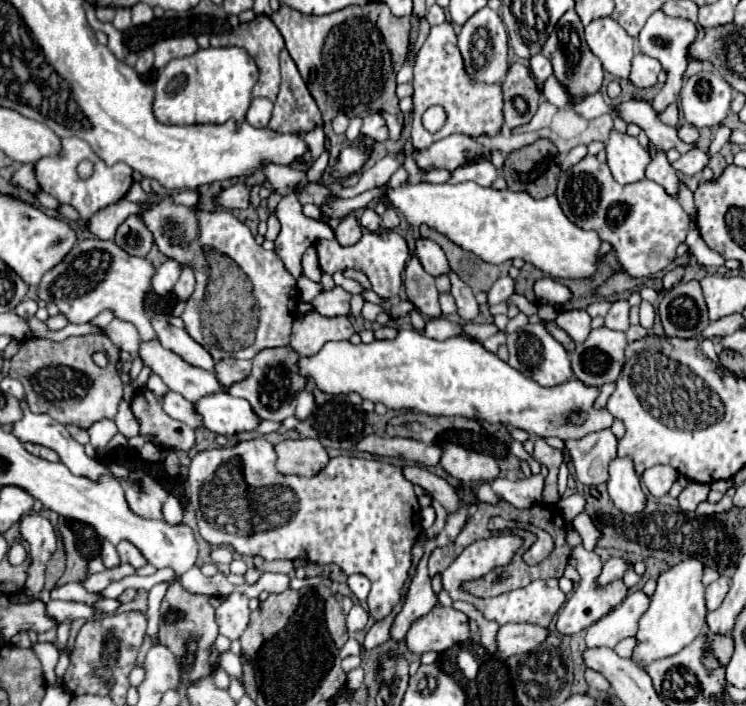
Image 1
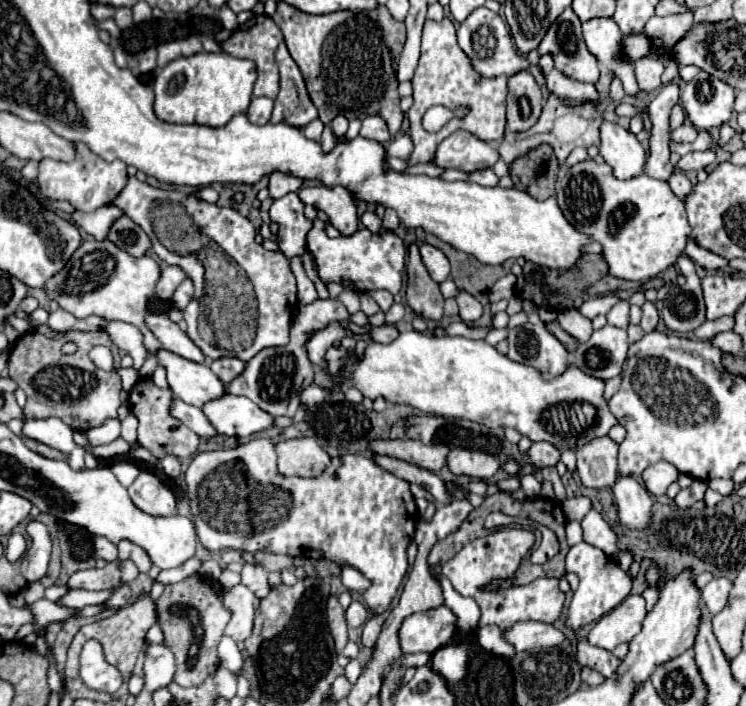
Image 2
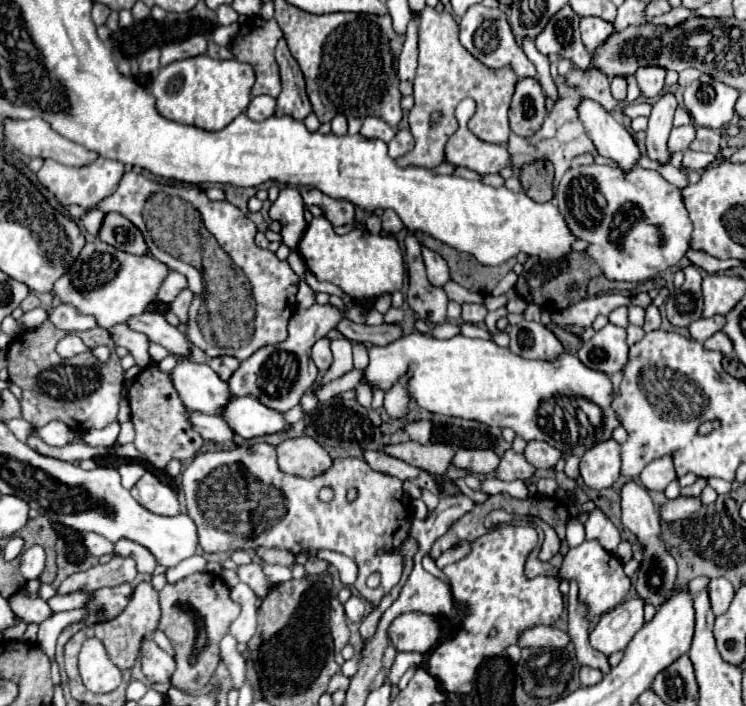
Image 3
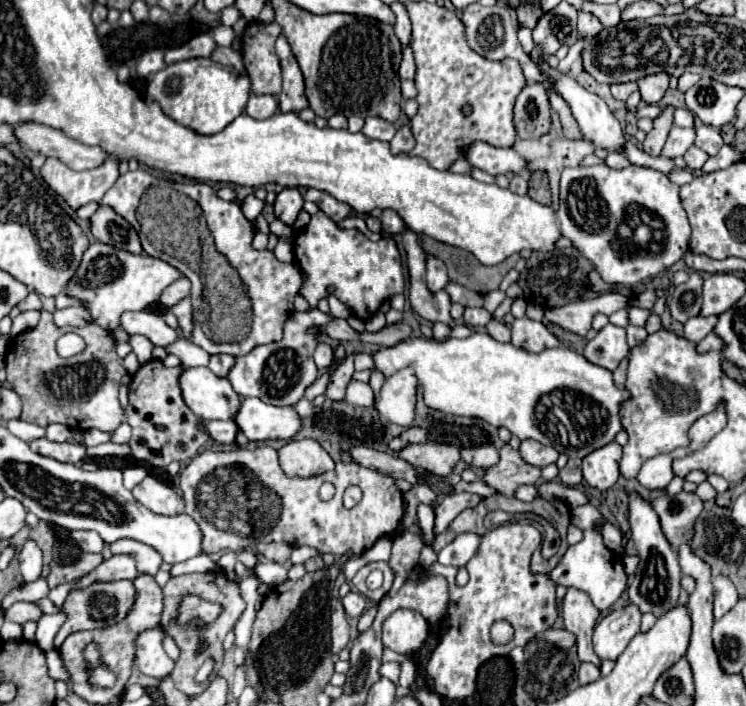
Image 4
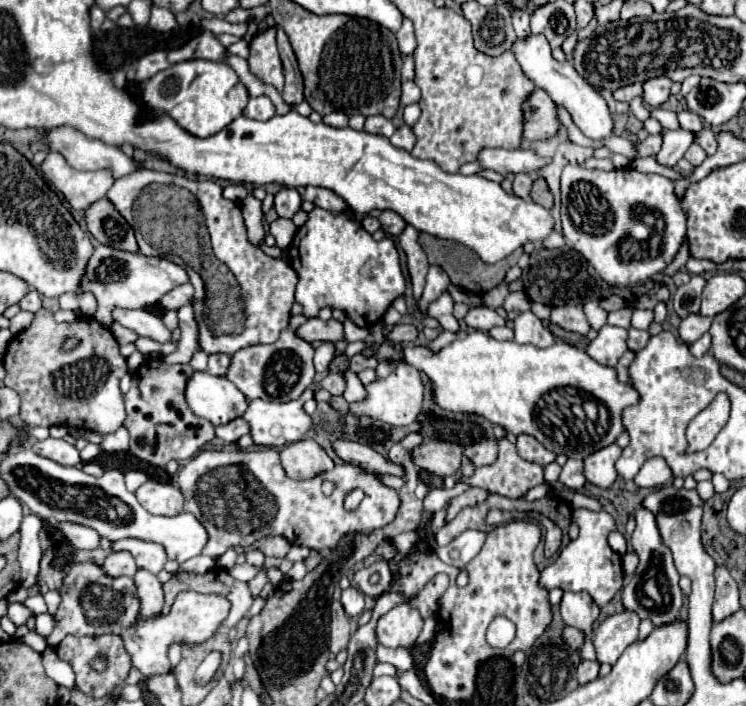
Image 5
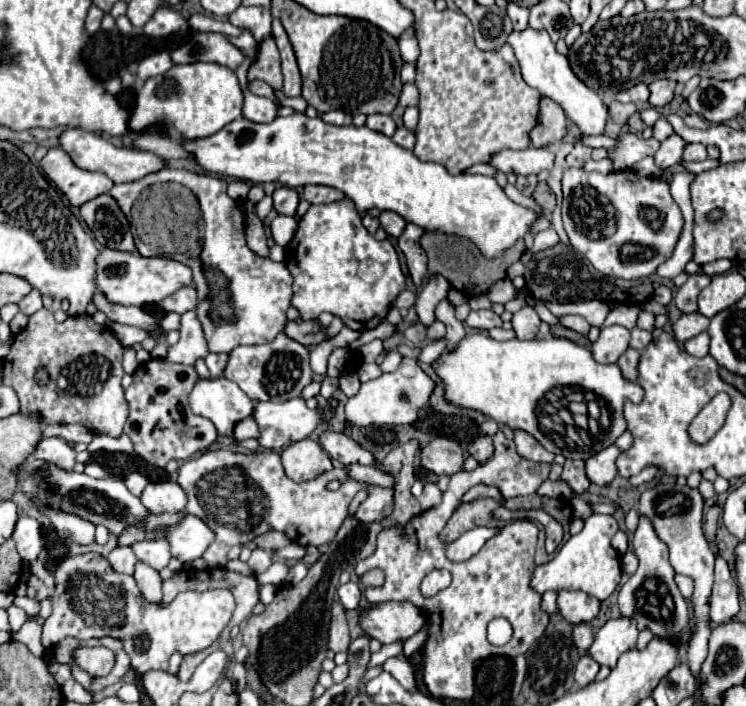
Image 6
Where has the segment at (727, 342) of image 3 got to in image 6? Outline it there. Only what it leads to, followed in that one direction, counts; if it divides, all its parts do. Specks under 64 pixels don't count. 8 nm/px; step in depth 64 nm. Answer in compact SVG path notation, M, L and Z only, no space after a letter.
M696 336L684 344L684 350L696 358L702 358L708 352L708 344L710 344L710 336Z

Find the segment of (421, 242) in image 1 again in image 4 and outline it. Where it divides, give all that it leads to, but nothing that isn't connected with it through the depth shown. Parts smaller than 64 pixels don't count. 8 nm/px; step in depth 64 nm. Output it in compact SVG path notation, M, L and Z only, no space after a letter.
M426 256L426 282L428 282L428 288L432 292L438 292L442 290L446 284L448 284L448 274L446 274L446 266L440 258L436 256Z

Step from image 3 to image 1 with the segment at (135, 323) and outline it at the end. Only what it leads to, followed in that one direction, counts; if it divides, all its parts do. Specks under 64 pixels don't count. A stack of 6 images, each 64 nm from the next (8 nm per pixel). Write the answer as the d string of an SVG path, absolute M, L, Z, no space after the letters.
M164 318L152 320L152 326L164 348L176 352L184 362L216 374L214 372L216 360L210 356L210 352L204 346L200 346L196 340L192 340L184 328L174 328Z

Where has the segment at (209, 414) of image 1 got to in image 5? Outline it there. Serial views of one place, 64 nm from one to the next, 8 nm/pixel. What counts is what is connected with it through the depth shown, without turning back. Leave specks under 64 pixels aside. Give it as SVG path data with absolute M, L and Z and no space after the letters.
M302 398L294 400L294 402L288 402L288 404L250 400L248 408L244 412L244 420L250 426L252 440L260 446L284 446L284 444L302 440L306 436L306 432L310 430L310 426L312 426L310 416L304 414L304 410L302 410Z

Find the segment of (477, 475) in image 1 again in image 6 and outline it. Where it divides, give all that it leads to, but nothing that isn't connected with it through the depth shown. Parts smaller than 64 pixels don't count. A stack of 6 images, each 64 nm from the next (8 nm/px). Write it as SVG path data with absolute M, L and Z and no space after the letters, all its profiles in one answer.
M480 436L476 438L470 446L468 446L468 454L474 456L478 460L478 464L484 464L492 458L494 454L494 444L492 444L492 438L490 436Z

